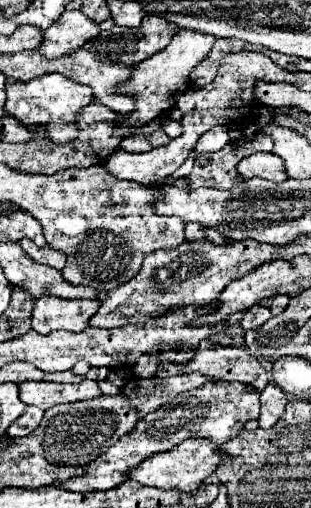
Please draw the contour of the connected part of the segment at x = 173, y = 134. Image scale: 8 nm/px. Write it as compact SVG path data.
M167 112L161 116L162 129L171 138L174 139L182 134L182 126L180 121L171 120L167 116Z

